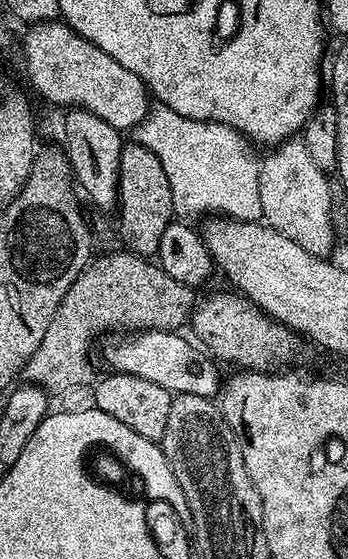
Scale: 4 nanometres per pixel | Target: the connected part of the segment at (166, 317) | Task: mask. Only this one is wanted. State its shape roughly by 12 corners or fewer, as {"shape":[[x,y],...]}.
{"shape":[[131,252],[93,257],[70,284],[29,383],[92,378],[92,341],[181,329],[197,291]]}

